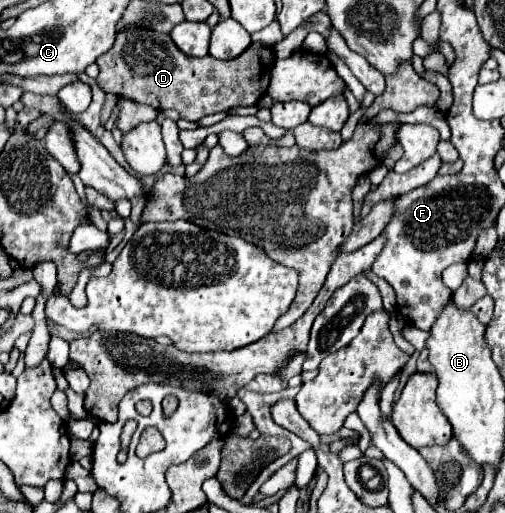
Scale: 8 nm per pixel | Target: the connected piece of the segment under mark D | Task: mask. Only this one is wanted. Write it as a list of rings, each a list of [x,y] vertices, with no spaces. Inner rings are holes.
[[[127,26],[117,32],[113,48],[99,56],[97,64],[101,70],[97,82],[105,92],[151,106],[157,112],[173,108],[183,120],[195,122],[207,114],[257,104],[267,90],[275,54],[273,48],[251,44],[241,56],[229,62],[213,56],[191,58],[175,46],[169,34],[141,26]]]

